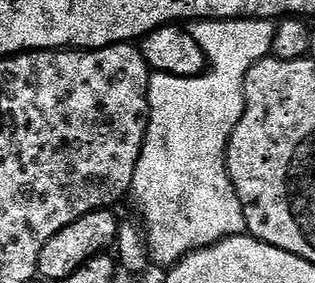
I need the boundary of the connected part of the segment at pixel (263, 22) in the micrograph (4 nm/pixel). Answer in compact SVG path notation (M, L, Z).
M209 17L193 22L187 28L188 33L202 47L206 71L196 77L179 77L178 75L166 75L165 73L152 73L148 79L148 130L144 136L144 146L138 159L138 167L134 171L134 179L130 190L131 200L136 200L136 205L140 208L139 220L142 222L143 234L151 260L156 261L163 267L171 267L179 263L188 253L193 253L199 249L205 249L207 245L216 245L220 241L225 241L227 237L241 236L246 230L246 215L242 211L242 203L232 186L232 180L228 174L228 140L238 127L238 123L244 114L244 80L254 67L254 63L264 60L272 52L274 35L276 34L277 22L267 17L235 17L234 19L214 19Z

